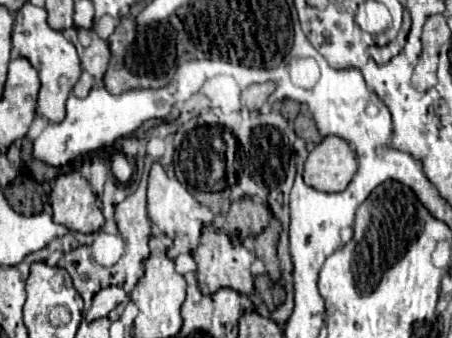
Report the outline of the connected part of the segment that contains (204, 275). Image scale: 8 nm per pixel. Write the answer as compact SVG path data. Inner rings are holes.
M211 226L203 228L203 236L193 258L197 262L197 280L203 294L213 294L219 288L231 288L243 296L253 292L253 276L249 274L249 264L255 260L255 256L245 246L233 246L227 236L215 234Z

